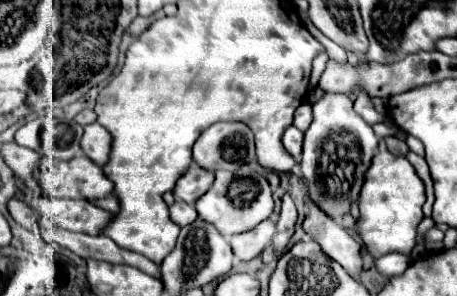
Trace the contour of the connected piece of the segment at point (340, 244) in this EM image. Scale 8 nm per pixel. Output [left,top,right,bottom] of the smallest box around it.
[302,201,362,277]

